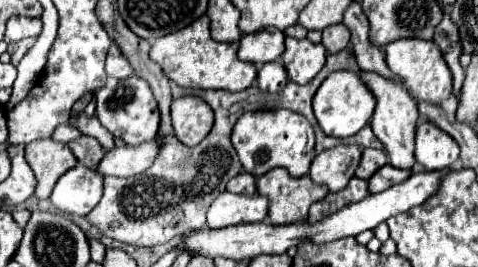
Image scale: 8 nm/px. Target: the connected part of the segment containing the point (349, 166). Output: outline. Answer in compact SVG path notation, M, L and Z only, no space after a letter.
M335 146L327 148L317 154L311 162L309 176L317 184L329 186L331 192L343 190L347 182L355 176L355 170L361 162L361 148L359 146Z

